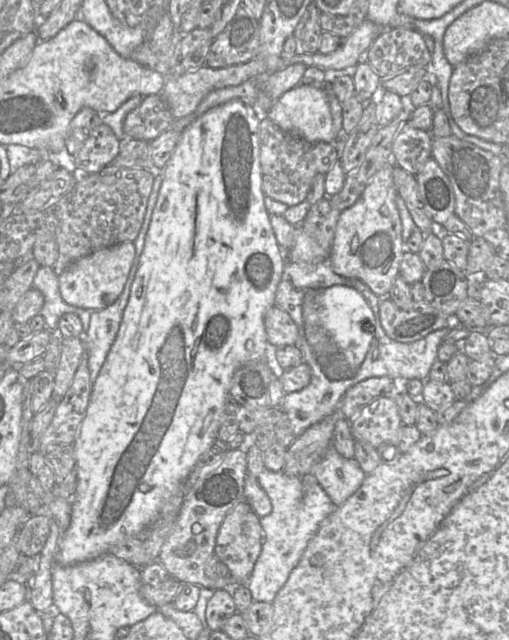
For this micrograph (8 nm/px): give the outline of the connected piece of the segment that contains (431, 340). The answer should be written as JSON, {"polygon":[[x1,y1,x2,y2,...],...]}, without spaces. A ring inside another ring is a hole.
{"polygon":[[286,261,275,293,275,305,287,312,295,322,299,331,296,345,302,353,303,362,311,368,310,383,299,391,285,394,281,403,281,409,291,423,295,438,338,410,345,392,363,380,372,377,390,377,398,383,411,379,427,380,444,337,456,325,461,324,455,316,449,316,446,328,433,331,411,343,397,342,389,338,382,328,380,303,380,296,373,293,362,281,336,274,328,262,309,264]]}

